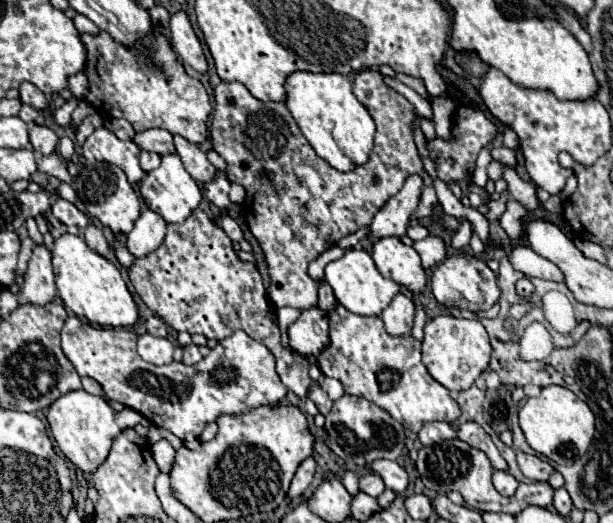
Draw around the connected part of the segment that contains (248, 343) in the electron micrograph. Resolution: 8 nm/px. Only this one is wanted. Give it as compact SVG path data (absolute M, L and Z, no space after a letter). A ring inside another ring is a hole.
M75 316L61 330L63 352L79 376L97 380L107 398L141 412L147 420L173 432L183 442L199 438L205 424L213 422L219 414L241 414L261 404L275 404L287 394L275 370L275 356L241 330L221 340L193 366L185 366L183 362L165 366L147 364L137 354L135 340L137 336L131 330L93 328Z

